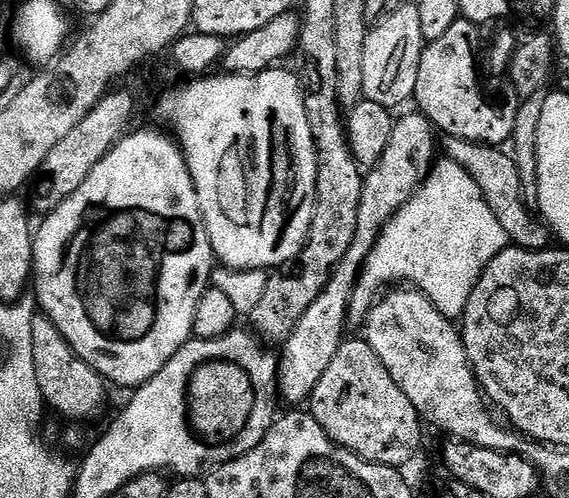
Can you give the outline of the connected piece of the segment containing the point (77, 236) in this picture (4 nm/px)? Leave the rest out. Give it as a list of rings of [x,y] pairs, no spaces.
[[[137,129],[119,138],[117,144],[107,152],[105,159],[101,159],[97,167],[89,171],[89,179],[85,179],[85,183],[81,183],[81,187],[77,187],[77,191],[73,191],[73,195],[69,195],[69,199],[61,203],[61,207],[46,214],[42,218],[43,226],[40,229],[38,226],[34,234],[33,296],[42,316],[48,317],[55,324],[57,331],[65,335],[74,353],[82,361],[89,363],[89,367],[96,369],[104,382],[112,386],[124,385],[127,391],[134,391],[146,381],[151,381],[153,375],[157,375],[157,371],[161,371],[161,367],[165,367],[165,363],[169,363],[169,359],[177,355],[181,346],[192,340],[193,314],[197,312],[197,299],[201,299],[203,292],[211,285],[211,271],[217,261],[215,253],[211,250],[211,240],[203,222],[197,191],[183,150],[166,132],[163,134],[155,129]]]

